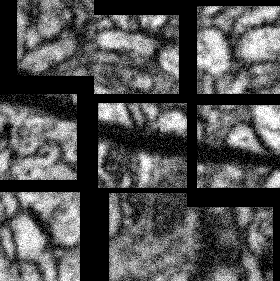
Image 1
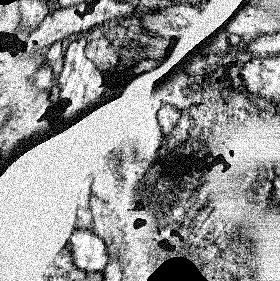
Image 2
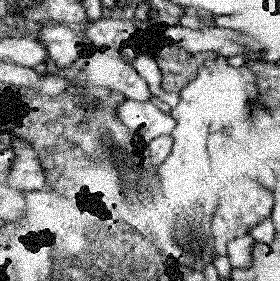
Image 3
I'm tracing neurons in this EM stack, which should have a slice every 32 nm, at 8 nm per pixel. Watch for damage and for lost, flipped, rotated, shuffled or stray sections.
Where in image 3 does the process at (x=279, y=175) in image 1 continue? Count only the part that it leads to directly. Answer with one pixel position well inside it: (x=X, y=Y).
(x=10, y=206)

